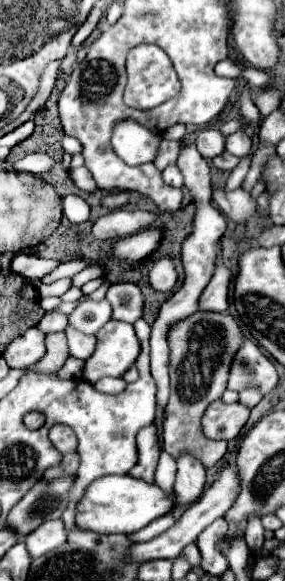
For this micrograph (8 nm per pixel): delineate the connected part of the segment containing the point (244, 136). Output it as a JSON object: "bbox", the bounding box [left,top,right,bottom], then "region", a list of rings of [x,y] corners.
{"bbox":[226,132,252,158],"region":[[[236,132],[236,134],[230,134],[226,136],[226,150],[238,158],[250,154],[252,150],[252,136],[248,132]]]}

